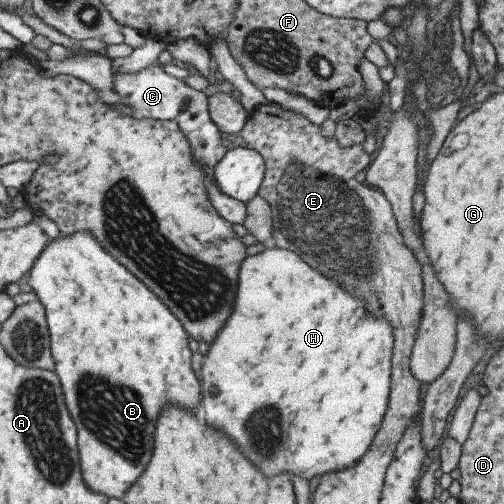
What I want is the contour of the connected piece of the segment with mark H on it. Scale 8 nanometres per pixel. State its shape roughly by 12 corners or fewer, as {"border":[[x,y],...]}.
{"border":[[294,252],[239,265],[205,424],[265,476],[353,467],[392,328]]}

